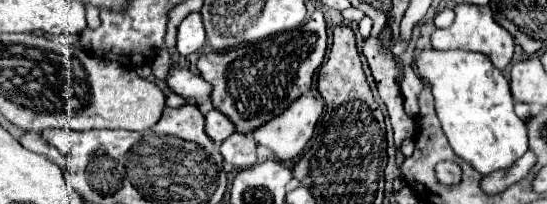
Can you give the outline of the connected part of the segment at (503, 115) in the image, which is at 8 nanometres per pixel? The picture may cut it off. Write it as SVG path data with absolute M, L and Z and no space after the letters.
M423 51L417 57L421 79L431 87L437 117L451 149L481 175L507 171L527 151L527 127L513 111L509 83L483 53Z

